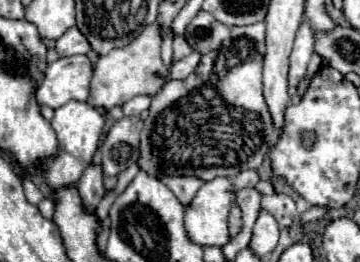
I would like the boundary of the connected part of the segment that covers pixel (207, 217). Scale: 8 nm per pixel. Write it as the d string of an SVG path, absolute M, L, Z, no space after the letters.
M229 178L205 182L185 210L187 236L201 246L225 246L229 240L227 216L235 204L235 190Z

